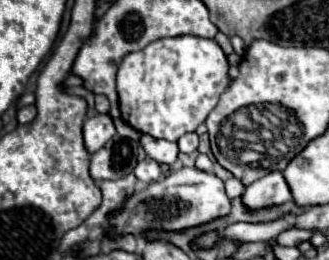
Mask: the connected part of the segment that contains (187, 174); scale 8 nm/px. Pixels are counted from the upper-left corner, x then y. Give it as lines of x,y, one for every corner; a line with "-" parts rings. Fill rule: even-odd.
181,167
167,175
161,181
149,183
145,189
131,193
127,201
115,213
107,215
109,229
105,233
107,239
123,237
123,235
143,235
151,229
155,231
183,231
189,227
201,227
209,221
221,219
229,215
231,201
225,195
223,181
213,173
203,173
197,167

